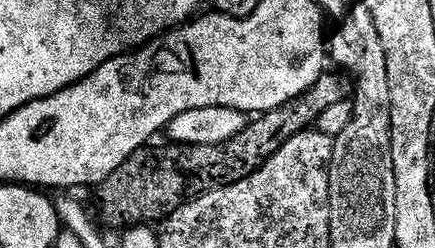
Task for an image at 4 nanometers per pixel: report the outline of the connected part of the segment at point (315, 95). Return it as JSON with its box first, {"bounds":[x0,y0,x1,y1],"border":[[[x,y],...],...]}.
{"bounds":[96,70,355,229],"border":[[[329,70],[319,78],[319,82],[315,82],[313,88],[306,90],[299,98],[250,119],[244,134],[231,142],[223,142],[219,146],[191,146],[190,144],[170,143],[169,148],[161,148],[158,152],[153,149],[153,146],[146,146],[141,151],[131,154],[131,158],[127,158],[127,162],[123,162],[123,166],[119,170],[115,170],[115,174],[111,174],[111,178],[107,178],[102,184],[96,185],[96,219],[102,225],[104,225],[103,223],[111,223],[113,216],[109,213],[109,208],[113,208],[114,214],[121,216],[120,227],[122,229],[131,228],[135,224],[156,225],[166,216],[171,215],[176,208],[188,204],[192,197],[202,196],[204,192],[210,192],[216,188],[226,188],[228,184],[234,184],[258,172],[272,156],[279,154],[279,150],[283,150],[283,146],[287,146],[287,142],[291,142],[291,138],[295,138],[295,134],[310,131],[316,125],[318,118],[326,113],[331,106],[349,100],[354,92],[355,85],[346,73],[340,70]]]}

